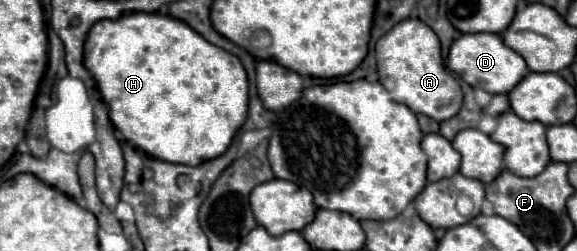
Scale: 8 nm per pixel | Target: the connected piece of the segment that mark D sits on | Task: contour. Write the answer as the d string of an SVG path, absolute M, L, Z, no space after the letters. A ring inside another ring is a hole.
M461 34L449 50L447 66L473 88L485 88L489 94L511 92L511 88L515 88L515 84L527 74L523 56L505 46L499 34Z

